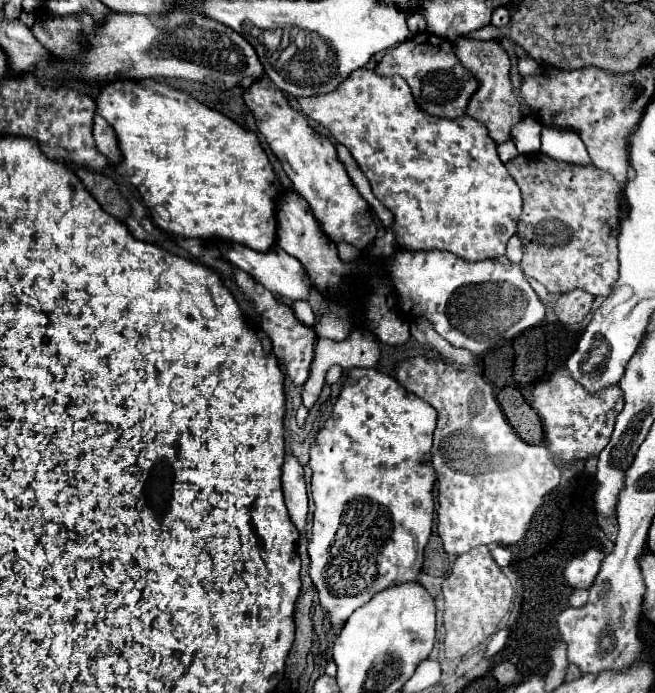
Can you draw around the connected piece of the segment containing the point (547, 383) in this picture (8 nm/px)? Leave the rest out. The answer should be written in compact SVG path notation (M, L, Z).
M557 369L543 379L536 383L530 405L542 419L550 455L554 459L560 457L564 463L584 461L590 455L598 455L608 445L614 431L614 419L624 405L622 389L610 387L592 395L570 377L568 369Z

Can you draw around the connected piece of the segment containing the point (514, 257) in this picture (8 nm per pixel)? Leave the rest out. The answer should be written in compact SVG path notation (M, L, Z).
M516 235L510 237L510 241L508 241L506 257L508 257L512 263L520 263L520 261L522 261L522 243L520 243L520 239L518 239Z

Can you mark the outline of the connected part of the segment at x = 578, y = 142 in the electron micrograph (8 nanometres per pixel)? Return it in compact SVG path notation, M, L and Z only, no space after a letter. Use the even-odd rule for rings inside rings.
M544 125L544 129L542 129L542 149L540 151L544 155L556 159L556 161L562 161L562 163L592 165L592 159L588 155L584 141L572 129Z

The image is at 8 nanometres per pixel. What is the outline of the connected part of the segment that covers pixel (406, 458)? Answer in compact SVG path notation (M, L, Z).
M356 367L348 373L342 391L338 395L338 401L334 403L332 415L326 419L326 423L318 429L312 445L310 445L310 469L312 469L312 497L314 497L314 519L312 519L312 531L310 531L310 543L308 543L308 557L310 557L310 579L314 589L318 591L320 603L328 613L328 621L332 625L332 629L340 629L346 619L352 615L354 609L366 605L376 593L396 587L396 585L404 585L404 583L412 583L418 581L418 575L422 571L424 565L424 547L430 539L432 533L432 519L434 519L434 501L432 501L432 487L436 481L436 473L430 461L430 447L432 447L432 435L436 429L436 409L426 403L424 399L416 397L414 393L408 393L402 385L398 385L398 381L388 375L382 373L378 369L364 369L364 367Z

